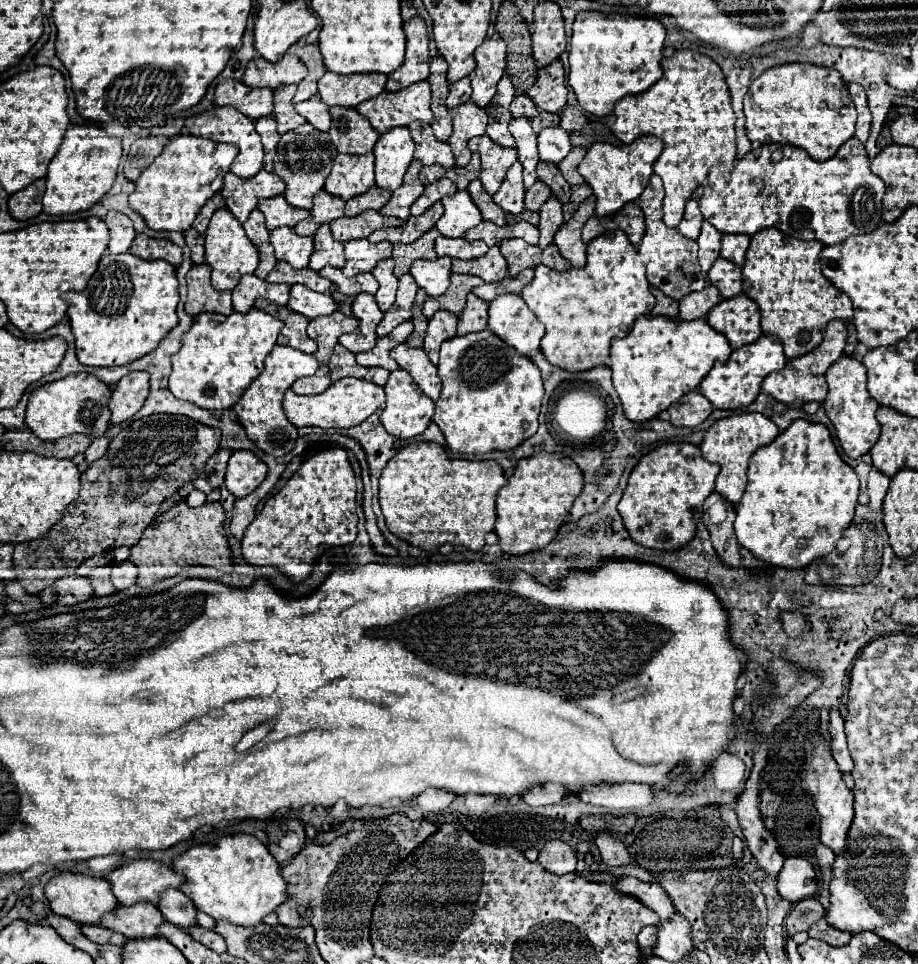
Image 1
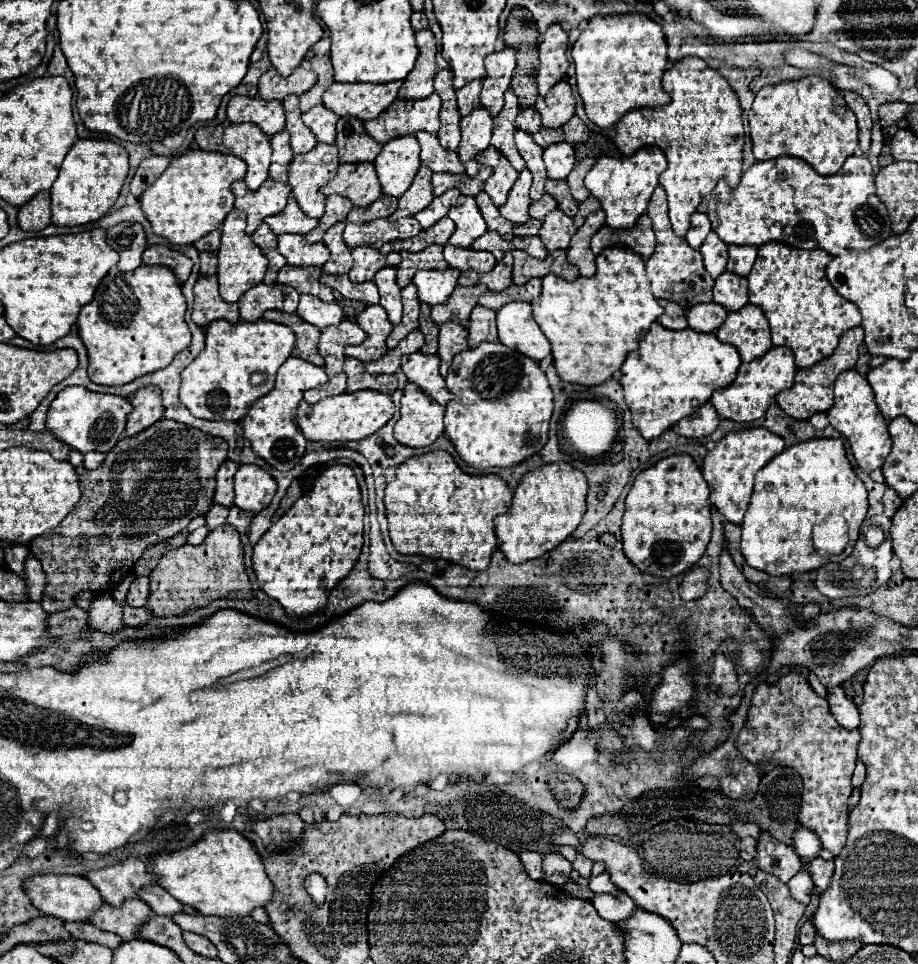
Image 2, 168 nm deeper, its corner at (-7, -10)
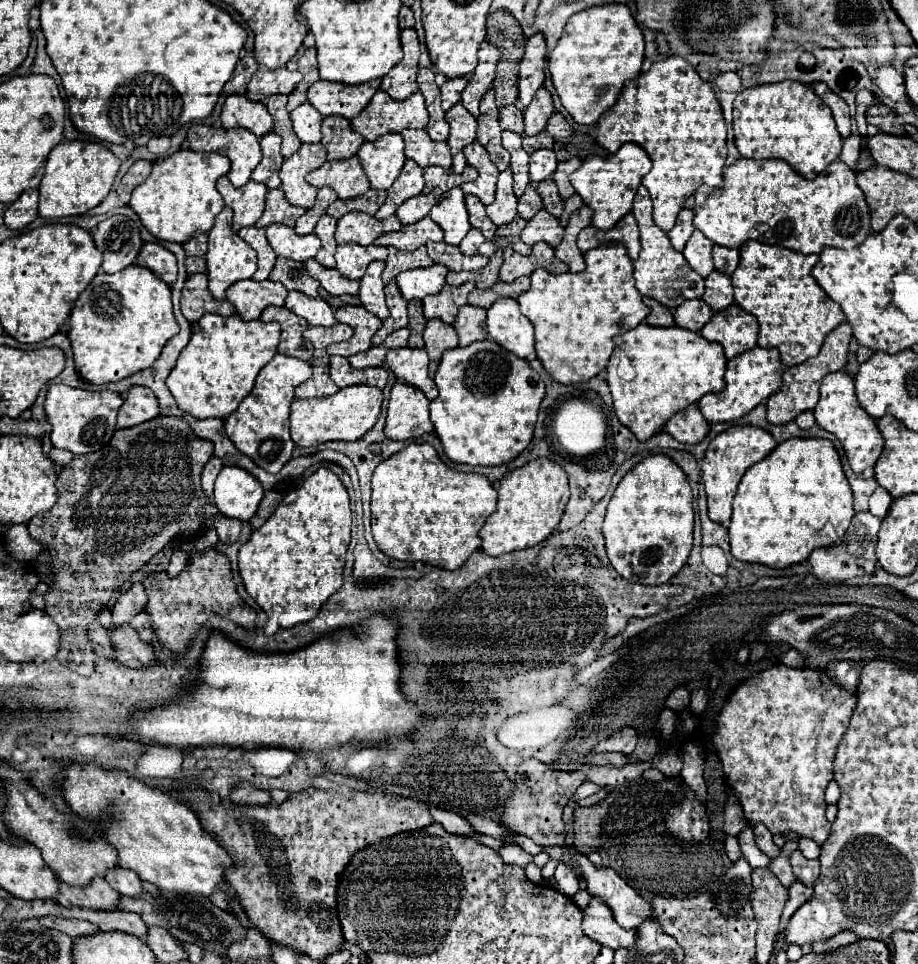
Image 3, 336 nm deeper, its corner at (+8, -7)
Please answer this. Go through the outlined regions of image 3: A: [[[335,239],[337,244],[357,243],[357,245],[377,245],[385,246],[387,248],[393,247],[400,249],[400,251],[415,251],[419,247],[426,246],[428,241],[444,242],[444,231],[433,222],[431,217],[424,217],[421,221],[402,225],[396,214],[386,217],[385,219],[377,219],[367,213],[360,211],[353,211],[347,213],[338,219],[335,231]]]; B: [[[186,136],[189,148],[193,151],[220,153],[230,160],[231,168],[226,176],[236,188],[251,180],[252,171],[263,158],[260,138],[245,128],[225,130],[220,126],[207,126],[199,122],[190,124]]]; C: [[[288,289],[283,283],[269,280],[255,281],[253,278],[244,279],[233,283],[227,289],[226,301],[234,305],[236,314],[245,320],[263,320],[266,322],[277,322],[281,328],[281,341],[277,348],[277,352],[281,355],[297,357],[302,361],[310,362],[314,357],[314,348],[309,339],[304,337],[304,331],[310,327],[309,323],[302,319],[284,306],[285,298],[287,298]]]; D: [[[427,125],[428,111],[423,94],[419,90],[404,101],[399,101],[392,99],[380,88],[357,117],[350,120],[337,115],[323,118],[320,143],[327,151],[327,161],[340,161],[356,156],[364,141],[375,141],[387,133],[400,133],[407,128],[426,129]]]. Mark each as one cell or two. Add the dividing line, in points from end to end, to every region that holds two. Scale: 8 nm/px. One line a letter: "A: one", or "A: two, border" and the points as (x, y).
A: two, border (402, 225), (397, 230), (384, 232), (373, 243)
B: one
C: two, border (283, 306), (269, 304), (261, 312), (260, 319)
D: two, border (350, 120), (350, 127), (366, 140)

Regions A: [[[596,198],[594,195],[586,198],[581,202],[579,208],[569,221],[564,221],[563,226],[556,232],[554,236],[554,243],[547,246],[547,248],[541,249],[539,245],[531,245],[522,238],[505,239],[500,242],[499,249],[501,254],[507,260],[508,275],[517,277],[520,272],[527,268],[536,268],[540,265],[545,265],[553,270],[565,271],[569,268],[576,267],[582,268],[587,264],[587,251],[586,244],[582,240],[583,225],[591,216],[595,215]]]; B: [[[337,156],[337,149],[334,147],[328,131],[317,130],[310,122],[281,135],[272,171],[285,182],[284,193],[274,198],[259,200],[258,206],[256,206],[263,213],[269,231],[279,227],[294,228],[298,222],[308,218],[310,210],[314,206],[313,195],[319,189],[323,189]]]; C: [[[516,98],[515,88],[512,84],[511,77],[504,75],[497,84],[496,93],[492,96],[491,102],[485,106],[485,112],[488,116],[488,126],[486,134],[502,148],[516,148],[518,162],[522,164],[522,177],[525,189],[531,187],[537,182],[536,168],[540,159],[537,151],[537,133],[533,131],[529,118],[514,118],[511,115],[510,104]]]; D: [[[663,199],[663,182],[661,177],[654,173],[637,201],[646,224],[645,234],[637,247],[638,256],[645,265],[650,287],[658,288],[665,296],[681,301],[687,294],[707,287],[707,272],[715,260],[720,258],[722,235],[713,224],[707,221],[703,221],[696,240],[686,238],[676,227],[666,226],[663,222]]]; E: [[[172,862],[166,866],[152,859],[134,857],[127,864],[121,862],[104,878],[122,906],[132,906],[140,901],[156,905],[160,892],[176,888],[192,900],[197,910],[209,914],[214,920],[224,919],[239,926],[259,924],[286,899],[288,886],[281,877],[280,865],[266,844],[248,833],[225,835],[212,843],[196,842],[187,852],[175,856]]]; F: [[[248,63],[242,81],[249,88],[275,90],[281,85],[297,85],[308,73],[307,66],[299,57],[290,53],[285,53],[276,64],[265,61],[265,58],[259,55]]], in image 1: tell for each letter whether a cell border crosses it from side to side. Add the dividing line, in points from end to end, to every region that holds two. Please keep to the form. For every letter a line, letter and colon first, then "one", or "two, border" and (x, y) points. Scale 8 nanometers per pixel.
A: two, border (554, 242), (558, 251), (572, 266)
B: two, border (283, 195), (293, 206), (309, 210)
C: two, border (513, 116), (507, 127), (515, 140), (516, 147)
D: two, border (696, 240), (698, 263), (705, 275)
E: two, border (171, 865), (183, 879), (180, 888)
F: one

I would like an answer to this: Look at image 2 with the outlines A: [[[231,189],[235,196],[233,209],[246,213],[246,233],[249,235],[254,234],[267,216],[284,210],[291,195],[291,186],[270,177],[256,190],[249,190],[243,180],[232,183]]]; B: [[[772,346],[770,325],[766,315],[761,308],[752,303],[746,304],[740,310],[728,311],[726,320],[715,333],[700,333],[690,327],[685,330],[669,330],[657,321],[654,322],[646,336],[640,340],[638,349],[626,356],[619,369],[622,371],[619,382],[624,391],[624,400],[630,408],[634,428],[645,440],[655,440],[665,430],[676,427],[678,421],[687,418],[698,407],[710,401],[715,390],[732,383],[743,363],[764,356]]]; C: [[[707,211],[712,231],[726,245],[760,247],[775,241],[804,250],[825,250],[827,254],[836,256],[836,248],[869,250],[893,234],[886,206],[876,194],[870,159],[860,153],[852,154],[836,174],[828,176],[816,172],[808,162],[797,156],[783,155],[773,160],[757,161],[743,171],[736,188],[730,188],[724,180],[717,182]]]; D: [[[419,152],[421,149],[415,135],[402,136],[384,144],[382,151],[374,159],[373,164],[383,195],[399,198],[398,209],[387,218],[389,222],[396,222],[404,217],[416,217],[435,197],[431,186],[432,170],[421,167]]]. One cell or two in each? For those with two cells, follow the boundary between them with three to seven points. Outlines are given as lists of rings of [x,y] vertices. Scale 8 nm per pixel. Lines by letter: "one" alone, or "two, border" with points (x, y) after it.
A: one
B: two, border (715, 333), (721, 341), (731, 344), (736, 348), (742, 363)
C: one
D: two, border (421, 167), (411, 183), (399, 199)

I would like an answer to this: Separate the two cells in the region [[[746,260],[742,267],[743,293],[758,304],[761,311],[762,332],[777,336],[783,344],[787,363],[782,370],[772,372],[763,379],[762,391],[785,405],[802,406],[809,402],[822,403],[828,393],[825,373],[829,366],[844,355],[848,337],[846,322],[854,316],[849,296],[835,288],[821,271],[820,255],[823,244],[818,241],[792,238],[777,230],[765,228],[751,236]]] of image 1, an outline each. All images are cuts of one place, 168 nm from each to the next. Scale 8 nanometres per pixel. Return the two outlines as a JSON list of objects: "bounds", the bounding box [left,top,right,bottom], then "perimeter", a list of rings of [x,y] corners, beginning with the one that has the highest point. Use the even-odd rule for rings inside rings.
[{"bounds":[742,228,854,359],"perimeter":[[[765,228],[750,238],[742,267],[743,293],[759,306],[762,332],[781,340],[788,359],[799,358],[818,348],[832,320],[852,319],[854,308],[849,296],[822,274],[821,242],[792,238],[777,228]]]},{"bounds":[762,320,847,406],"perimeter":[[[832,320],[827,324],[819,347],[812,352],[808,352],[808,354],[799,356],[799,358],[787,359],[787,363],[782,370],[772,372],[763,379],[762,391],[785,405],[802,406],[809,402],[824,402],[828,393],[825,373],[827,373],[829,366],[832,366],[844,355],[847,337],[846,321]]]}]

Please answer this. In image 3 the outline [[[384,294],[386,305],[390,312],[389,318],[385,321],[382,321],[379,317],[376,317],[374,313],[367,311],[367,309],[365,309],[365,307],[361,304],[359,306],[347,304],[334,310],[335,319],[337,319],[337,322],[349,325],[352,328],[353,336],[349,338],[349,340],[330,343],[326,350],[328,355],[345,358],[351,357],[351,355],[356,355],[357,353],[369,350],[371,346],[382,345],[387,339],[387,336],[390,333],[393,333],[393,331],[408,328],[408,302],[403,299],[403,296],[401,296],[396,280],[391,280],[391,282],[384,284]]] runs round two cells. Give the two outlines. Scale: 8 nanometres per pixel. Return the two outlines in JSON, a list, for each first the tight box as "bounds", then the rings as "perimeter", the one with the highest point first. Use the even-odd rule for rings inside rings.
[{"bounds":[372,280,408,346],"perimeter":[[[396,280],[384,284],[384,294],[390,314],[387,320],[382,321],[381,329],[373,335],[372,346],[382,345],[387,336],[397,329],[408,328],[408,302],[401,296]]]},{"bounds":[326,304,383,358],"perimeter":[[[361,304],[359,306],[344,305],[336,308],[334,313],[337,322],[347,324],[352,328],[353,336],[349,340],[330,343],[326,350],[327,354],[348,358],[369,350],[372,346],[373,335],[383,326],[382,320],[374,313],[367,311]]]}]

